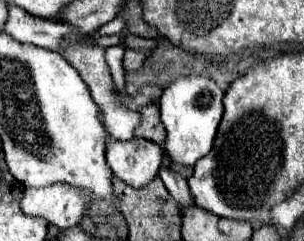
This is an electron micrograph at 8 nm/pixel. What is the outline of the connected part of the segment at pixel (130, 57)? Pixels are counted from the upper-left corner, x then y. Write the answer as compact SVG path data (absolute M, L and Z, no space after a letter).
M126 49L124 53L124 69L126 71L136 71L144 65L146 57L150 55L150 51L142 51L142 49Z

